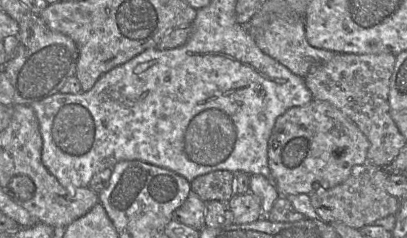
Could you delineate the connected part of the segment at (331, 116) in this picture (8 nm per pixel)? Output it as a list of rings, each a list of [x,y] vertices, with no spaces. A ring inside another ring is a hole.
[[[312,99],[303,106],[289,108],[275,121],[268,141],[270,178],[281,196],[311,194],[316,189],[329,189],[344,182],[354,166],[367,162],[369,141],[357,125],[331,103]]]

